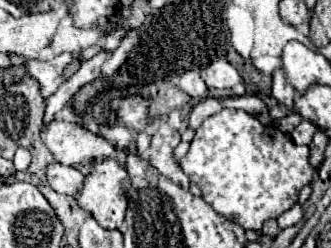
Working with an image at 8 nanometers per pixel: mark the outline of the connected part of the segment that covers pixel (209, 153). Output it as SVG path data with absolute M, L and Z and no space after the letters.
M222 108L200 124L180 166L200 188L204 202L222 218L254 232L268 218L278 218L292 208L298 202L298 192L310 184L314 174L308 164L308 146L294 144L288 134L264 126L252 114L236 108Z

